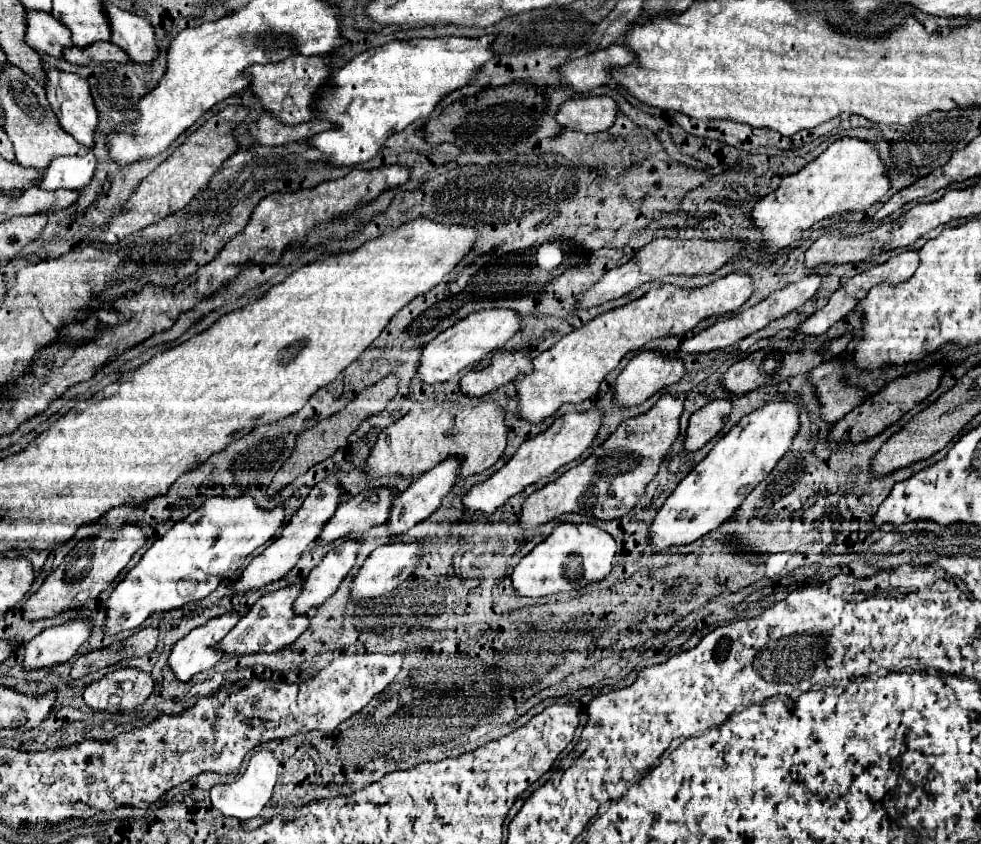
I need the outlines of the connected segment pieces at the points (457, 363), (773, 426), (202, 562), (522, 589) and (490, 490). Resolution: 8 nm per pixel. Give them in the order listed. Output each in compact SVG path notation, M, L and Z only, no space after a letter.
M480 310L470 314L468 318L456 322L442 334L438 334L432 342L428 342L420 352L418 364L418 378L426 384L446 382L456 376L462 368L480 362L486 354L502 346L510 336L518 330L518 316L510 310Z
M776 400L744 416L722 436L708 456L676 486L652 520L646 554L666 552L670 546L690 544L726 522L740 508L744 498L772 472L790 448L798 432L798 404Z
M250 496L208 498L200 510L174 524L156 540L140 562L126 574L104 602L106 636L138 628L148 616L182 608L216 590L216 586L244 566L248 554L272 540L282 526L284 506L274 510L256 508Z
M556 524L554 532L526 554L512 572L512 586L516 596L540 598L556 592L580 590L590 582L604 580L614 562L614 538L594 524Z
M592 408L590 412L578 414L578 412L570 412L564 414L560 418L554 420L554 424L542 432L538 438L530 438L526 440L516 452L514 456L494 474L490 476L486 482L482 484L474 484L462 498L462 506L466 512L470 514L484 514L490 516L494 514L500 506L506 504L508 498L520 494L526 486L550 476L552 472L556 472L560 466L576 460L586 448L590 448L590 444L594 442L598 428L600 428L600 410Z

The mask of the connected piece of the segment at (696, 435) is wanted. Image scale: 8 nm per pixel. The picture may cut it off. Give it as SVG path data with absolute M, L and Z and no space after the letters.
M710 400L702 410L692 414L684 438L684 450L696 452L706 442L710 442L722 430L730 410L732 410L730 400Z

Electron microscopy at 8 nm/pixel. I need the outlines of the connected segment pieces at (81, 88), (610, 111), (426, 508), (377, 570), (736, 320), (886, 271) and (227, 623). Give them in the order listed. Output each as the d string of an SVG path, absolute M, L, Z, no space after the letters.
M48 70L48 82L46 82L46 94L50 100L50 106L54 114L60 120L60 126L84 148L94 146L94 134L98 128L98 110L94 106L94 98L90 92L90 86L84 78L78 74L70 72L60 72L60 70Z
M610 96L574 98L562 104L556 120L578 132L606 132L618 114L618 106Z
M450 458L450 460L444 460L442 464L438 464L436 468L428 470L426 474L418 476L400 496L394 498L394 504L392 504L392 510L390 510L390 516L386 520L386 526L388 526L388 536L398 536L398 534L404 534L406 530L410 530L414 524L426 520L432 512L436 512L436 508L440 506L442 498L450 492L450 488L454 486L456 482L456 476L458 476L458 468L460 468L460 460L458 458Z
M384 544L384 546L378 546L364 560L358 574L354 576L354 582L352 582L352 588L350 588L352 598L356 602L364 602L364 600L370 600L370 598L384 596L384 594L392 592L400 582L404 582L414 572L416 564L422 558L420 550L422 550L422 544Z
M812 274L812 276L806 276L804 280L800 280L800 282L796 282L796 284L788 284L786 288L782 288L782 290L778 290L778 292L770 294L770 296L768 296L766 300L762 300L760 304L756 304L756 306L752 306L752 308L746 308L744 312L740 312L740 314L732 316L732 318L718 320L718 322L716 322L714 326L710 326L708 330L704 330L704 332L696 334L696 336L694 336L694 338L690 338L690 340L684 340L684 342L678 346L678 352L684 352L684 354L702 354L702 352L724 350L726 346L732 346L732 344L740 342L742 338L746 338L746 336L754 334L756 330L760 330L760 328L768 326L772 320L782 318L782 316L790 314L792 310L800 308L806 300L810 300L810 298L816 294L816 290L818 290L820 282L822 282L822 278L820 278L818 274Z
M904 250L896 258L890 258L886 264L874 266L868 272L854 276L852 278L854 292L868 292L872 286L876 286L880 282L902 284L912 278L916 266L918 266L918 254L912 250Z
M230 612L194 628L188 636L178 640L168 656L168 666L174 678L186 684L198 672L210 670L222 658L218 652L214 652L214 646L230 632L230 628L234 628L238 620L240 616Z

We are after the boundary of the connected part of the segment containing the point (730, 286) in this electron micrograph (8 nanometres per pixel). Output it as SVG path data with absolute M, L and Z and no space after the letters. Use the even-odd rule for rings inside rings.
M728 274L708 286L696 290L682 290L678 286L660 286L646 296L628 302L622 308L614 308L606 314L592 318L582 328L560 338L550 350L532 360L534 372L528 376L516 376L518 390L518 418L540 424L552 416L562 404L580 404L592 398L600 382L612 372L628 352L640 350L646 342L664 336L682 336L704 318L722 316L738 310L754 292L752 278L746 274Z

